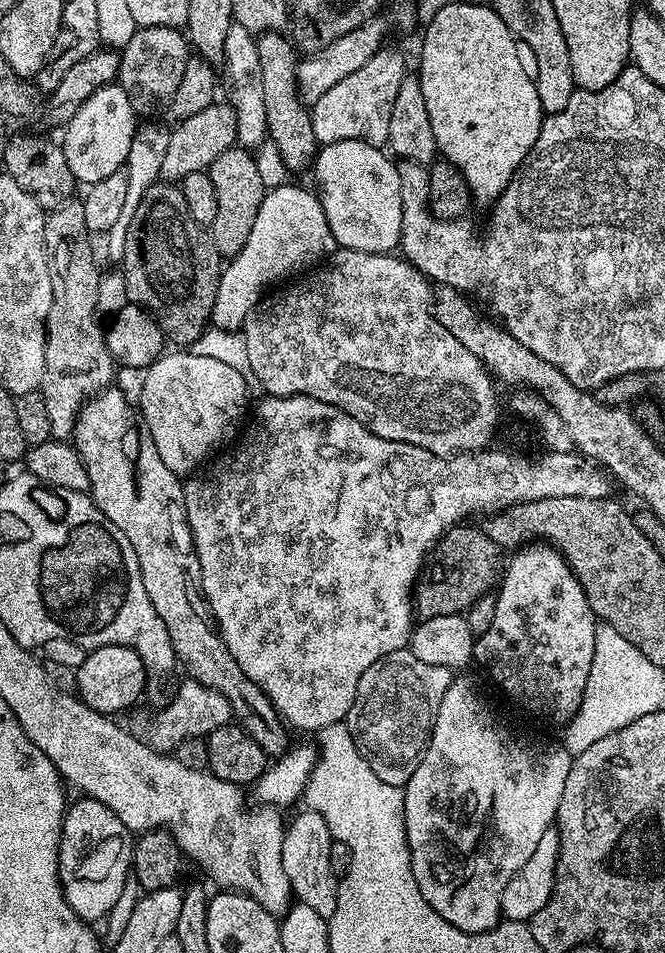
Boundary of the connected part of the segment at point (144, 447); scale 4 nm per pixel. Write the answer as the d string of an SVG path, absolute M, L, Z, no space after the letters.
M116 386L105 388L80 411L74 447L86 466L86 474L90 474L92 500L130 538L130 546L138 554L142 586L146 586L158 618L166 622L177 661L191 679L218 690L230 702L235 723L262 746L269 758L283 756L290 747L289 729L267 694L242 674L242 666L234 662L234 654L230 654L212 619L200 590L200 563L186 514L181 477L162 462L139 407L128 402Z

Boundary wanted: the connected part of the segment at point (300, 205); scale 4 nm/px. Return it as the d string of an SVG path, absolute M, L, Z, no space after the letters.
M292 182L265 191L264 201L262 206L258 206L258 218L254 218L254 227L250 229L246 246L223 265L211 323L218 328L243 329L244 319L269 286L279 285L293 274L319 265L337 247L330 222L326 222L324 207L315 191L307 192Z

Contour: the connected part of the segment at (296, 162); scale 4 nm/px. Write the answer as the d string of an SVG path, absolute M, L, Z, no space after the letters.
M283 31L261 32L256 36L258 58L262 58L262 86L266 93L266 124L271 143L281 154L289 173L311 169L316 162L318 145L309 105L300 99L296 65L298 48Z

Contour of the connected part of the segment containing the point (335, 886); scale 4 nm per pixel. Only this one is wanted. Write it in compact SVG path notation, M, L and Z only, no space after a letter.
M311 810L303 811L292 821L287 821L282 850L283 865L286 866L286 874L290 878L293 897L315 913L329 917L338 906L340 889L338 875L330 862L330 846L333 842L330 826L326 824L326 818L322 818L322 814Z

